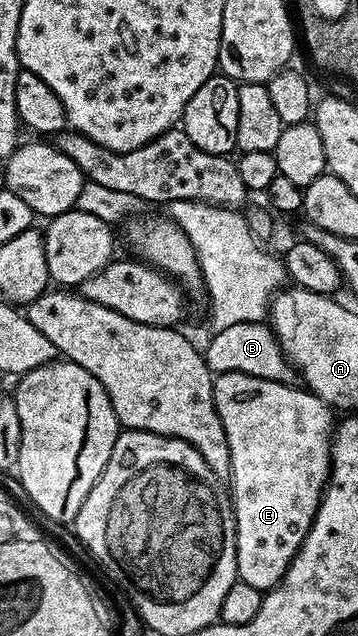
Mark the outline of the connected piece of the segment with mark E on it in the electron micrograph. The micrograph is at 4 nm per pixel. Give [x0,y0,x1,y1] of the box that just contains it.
[213,373,335,592]

